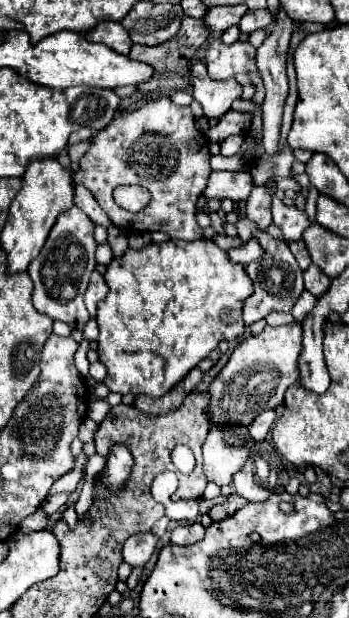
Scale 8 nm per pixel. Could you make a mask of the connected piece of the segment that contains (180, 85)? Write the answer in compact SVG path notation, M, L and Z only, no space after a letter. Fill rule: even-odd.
M185 17L181 23L181 31L177 31L177 35L165 43L159 43L157 47L145 47L145 45L133 45L129 59L133 61L141 61L153 67L155 77L151 77L145 83L139 83L137 89L141 93L151 93L151 91L161 91L161 93L173 93L173 91L183 91L189 87L189 59L193 57L193 53L207 41L209 37L209 29L205 27L203 19L193 19L193 17Z

